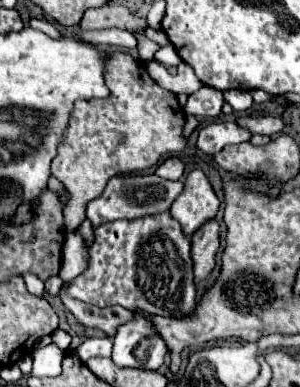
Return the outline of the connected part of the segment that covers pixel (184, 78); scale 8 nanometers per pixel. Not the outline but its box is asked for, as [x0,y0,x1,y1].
[147,60,203,96]

